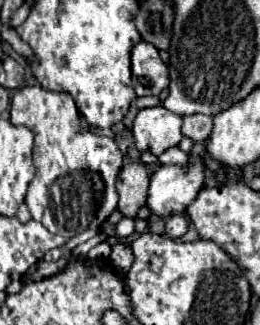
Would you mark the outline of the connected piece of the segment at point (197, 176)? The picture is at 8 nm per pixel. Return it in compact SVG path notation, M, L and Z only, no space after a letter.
M196 156L190 166L160 166L150 176L146 206L156 216L184 214L196 194L202 190L204 164Z

